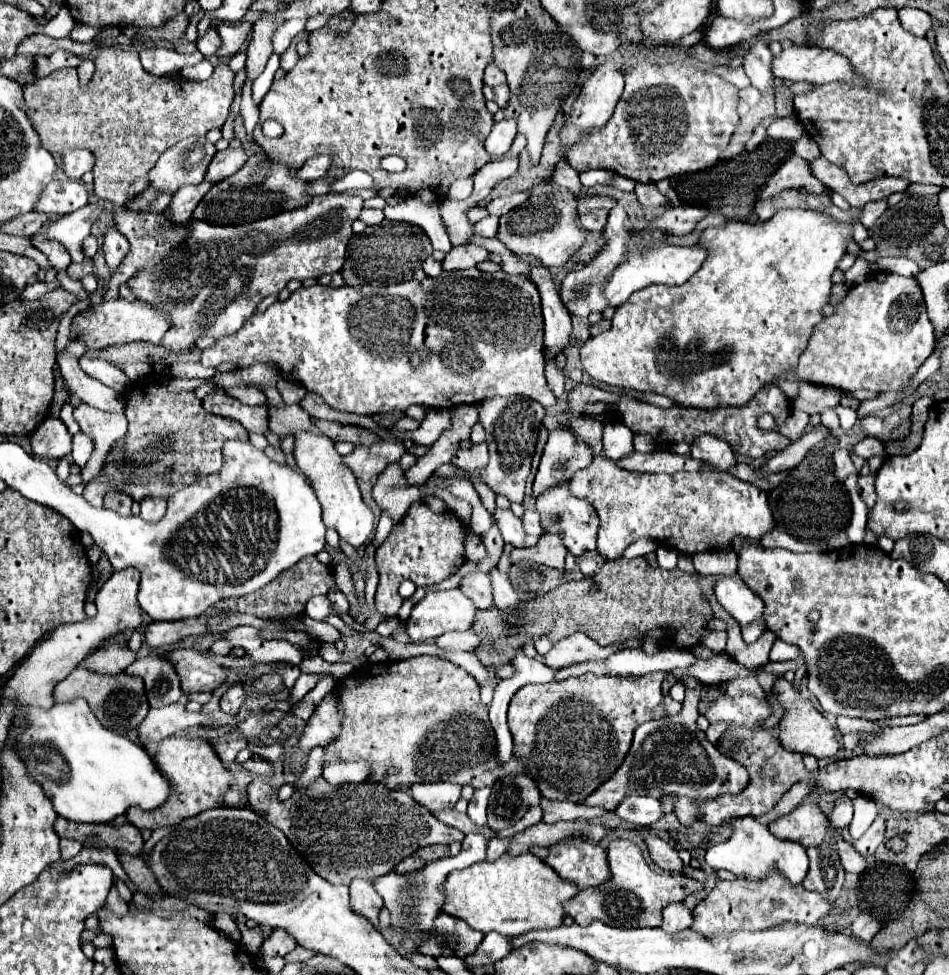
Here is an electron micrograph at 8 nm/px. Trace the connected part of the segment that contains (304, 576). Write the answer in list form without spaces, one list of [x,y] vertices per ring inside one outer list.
[[[312,556],[312,558],[302,558],[292,570],[286,570],[284,574],[280,574],[280,578],[274,578],[272,582],[268,582],[268,586],[264,586],[264,590],[256,590],[256,594],[246,594],[242,598],[228,598],[216,606],[222,606],[224,610],[228,610],[228,614],[248,612],[248,614],[256,614],[258,618],[300,616],[304,612],[304,604],[308,602],[308,598],[326,594],[334,586],[336,586],[334,574],[330,572],[330,568],[320,564],[316,560],[316,556]]]

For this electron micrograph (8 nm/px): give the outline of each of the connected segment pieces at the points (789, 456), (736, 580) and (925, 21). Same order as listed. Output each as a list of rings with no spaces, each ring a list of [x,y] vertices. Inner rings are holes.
[[[822,426],[820,430],[814,430],[814,432],[804,434],[800,440],[792,442],[788,448],[776,452],[776,454],[762,466],[762,470],[764,470],[764,472],[782,472],[782,470],[794,468],[794,466],[804,458],[804,454],[806,454],[812,446],[816,446],[818,442],[826,440],[828,434],[830,434],[830,430],[824,428],[824,426]]]
[[[718,576],[716,586],[714,586],[714,594],[718,598],[718,602],[722,604],[722,608],[726,612],[730,612],[730,616],[740,622],[740,624],[748,624],[754,620],[764,620],[762,618],[762,610],[764,610],[764,602],[744,584],[744,580],[740,576]]]
[[[900,8],[898,10],[898,16],[900,16],[900,22],[902,26],[916,34],[916,36],[924,36],[928,30],[930,30],[930,16],[922,10],[916,10],[916,8]]]

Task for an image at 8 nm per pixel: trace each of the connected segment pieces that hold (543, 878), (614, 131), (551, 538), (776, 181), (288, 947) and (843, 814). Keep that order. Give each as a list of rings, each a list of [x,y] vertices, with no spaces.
[[[526,852],[518,856],[502,854],[494,862],[482,860],[464,870],[452,872],[444,880],[444,886],[440,886],[440,892],[444,892],[444,914],[462,918],[470,928],[484,934],[500,932],[506,936],[520,936],[528,930],[562,926],[562,900],[572,898],[578,888],[560,880],[540,858]]]
[[[640,60],[628,72],[624,72],[624,76],[626,88],[612,118],[602,128],[590,130],[580,142],[576,142],[566,152],[566,160],[574,170],[584,172],[592,168],[606,168],[620,176],[648,184],[684,172],[698,172],[716,164],[720,154],[726,150],[730,136],[738,124],[736,86],[732,86],[728,80],[720,78],[714,72],[702,70],[692,62],[682,60],[668,64]]]
[[[544,534],[540,536],[534,548],[512,550],[510,554],[512,564],[516,564],[518,560],[528,560],[528,562],[544,564],[544,566],[558,568],[558,570],[564,570],[564,558],[566,558],[566,548],[558,534]]]
[[[792,154],[768,180],[768,184],[762,188],[760,198],[774,198],[778,192],[786,188],[804,188],[806,192],[812,194],[830,194],[830,188],[826,188],[820,180],[816,180],[810,174],[808,162],[802,160],[800,156]]]
[[[274,930],[272,936],[262,944],[262,952],[268,956],[286,956],[296,946],[296,940],[284,930]]]
[[[844,798],[840,804],[836,804],[828,816],[828,824],[830,828],[836,830],[836,834],[842,836],[844,828],[850,824],[852,820],[852,812],[854,812],[854,806],[852,806],[852,800],[850,798]]]

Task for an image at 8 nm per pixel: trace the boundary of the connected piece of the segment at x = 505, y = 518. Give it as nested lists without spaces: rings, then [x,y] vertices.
[[[496,508],[496,520],[498,526],[502,530],[504,542],[512,544],[514,548],[526,548],[526,534],[524,534],[524,526],[520,522],[520,518],[516,518],[512,514],[512,510],[498,510]]]

